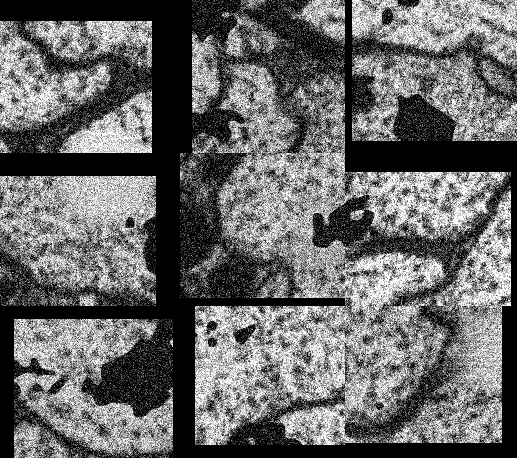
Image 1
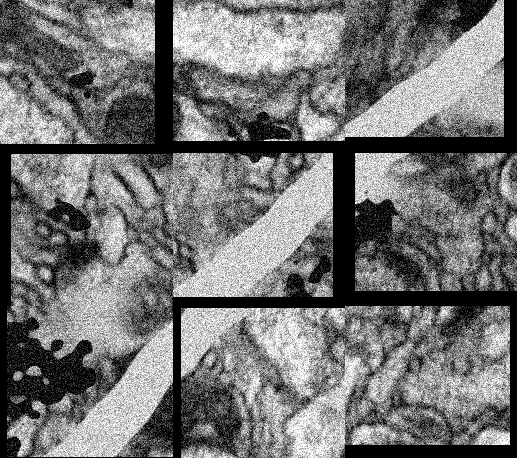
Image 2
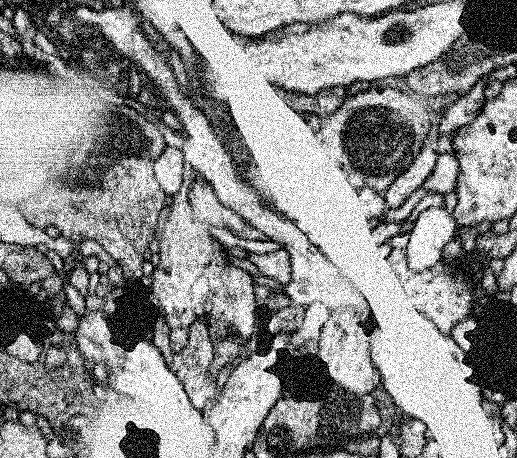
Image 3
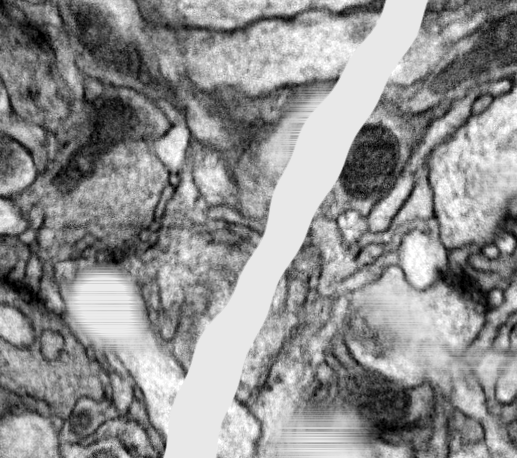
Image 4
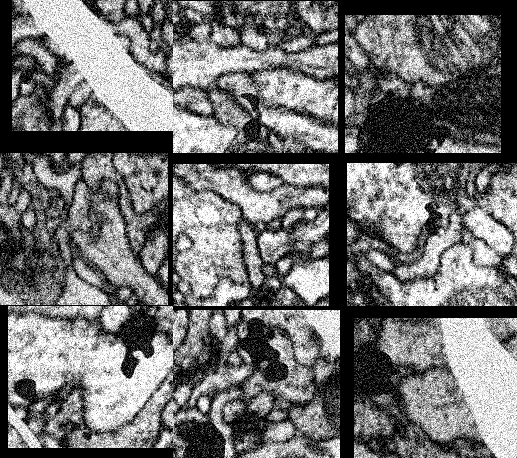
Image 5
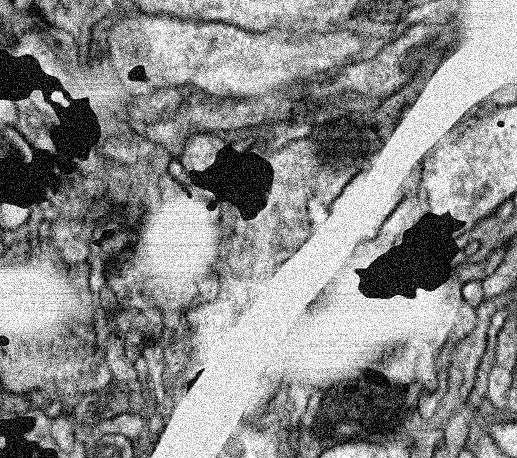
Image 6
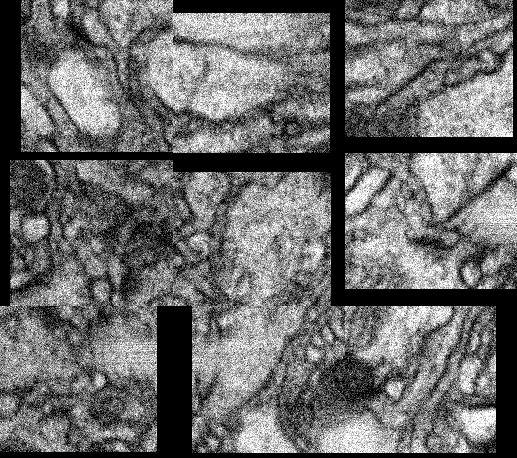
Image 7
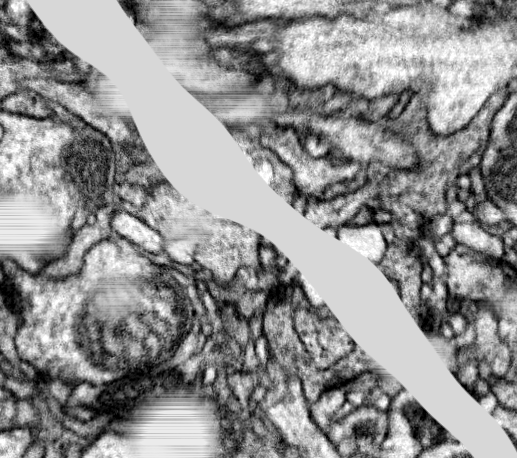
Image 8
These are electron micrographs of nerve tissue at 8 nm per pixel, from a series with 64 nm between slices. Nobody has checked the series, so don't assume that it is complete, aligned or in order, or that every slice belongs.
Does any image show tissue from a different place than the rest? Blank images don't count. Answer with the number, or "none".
1

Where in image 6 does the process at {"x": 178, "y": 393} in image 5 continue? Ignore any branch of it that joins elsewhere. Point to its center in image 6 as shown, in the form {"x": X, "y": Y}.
{"x": 134, "y": 340}

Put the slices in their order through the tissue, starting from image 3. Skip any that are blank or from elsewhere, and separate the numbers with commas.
3, 4, 2, 6, 7, 5, 8

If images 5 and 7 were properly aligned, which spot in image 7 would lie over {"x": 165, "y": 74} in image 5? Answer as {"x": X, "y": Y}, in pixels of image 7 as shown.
{"x": 48, "y": 268}

